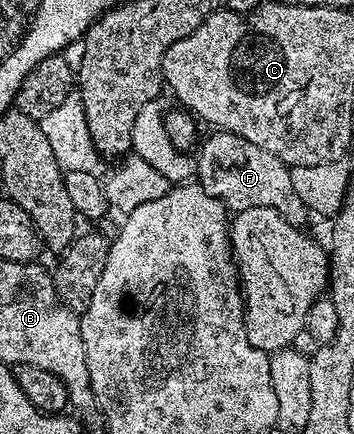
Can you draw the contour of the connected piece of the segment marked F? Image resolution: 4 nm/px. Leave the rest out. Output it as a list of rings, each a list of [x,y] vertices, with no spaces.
[[[212,131],[203,141],[204,138],[198,145],[200,154],[194,157],[201,189],[224,202],[229,210],[239,211],[252,205],[261,205],[278,211],[292,225],[307,226],[310,212],[295,194],[290,181],[290,168],[282,159],[270,155],[270,151],[262,151],[262,147],[254,147],[254,143],[233,133]]]

